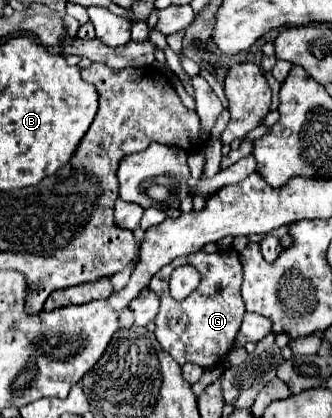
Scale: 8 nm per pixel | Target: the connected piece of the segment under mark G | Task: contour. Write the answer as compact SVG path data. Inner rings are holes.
M235 249L217 253L199 251L189 257L177 257L151 279L149 289L159 295L160 301L159 312L154 320L156 326L154 334L161 347L179 365L197 363L207 369L217 365L231 351L231 343L239 333L245 315L245 305L239 291L241 281L243 281L243 267L239 261L239 253ZM179 265L193 265L201 273L201 285L185 301L175 301L169 291L171 271Z

